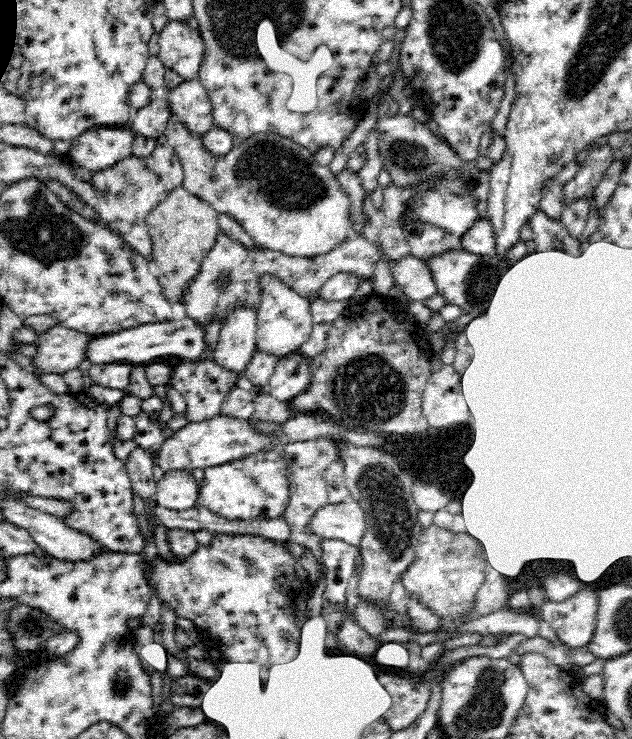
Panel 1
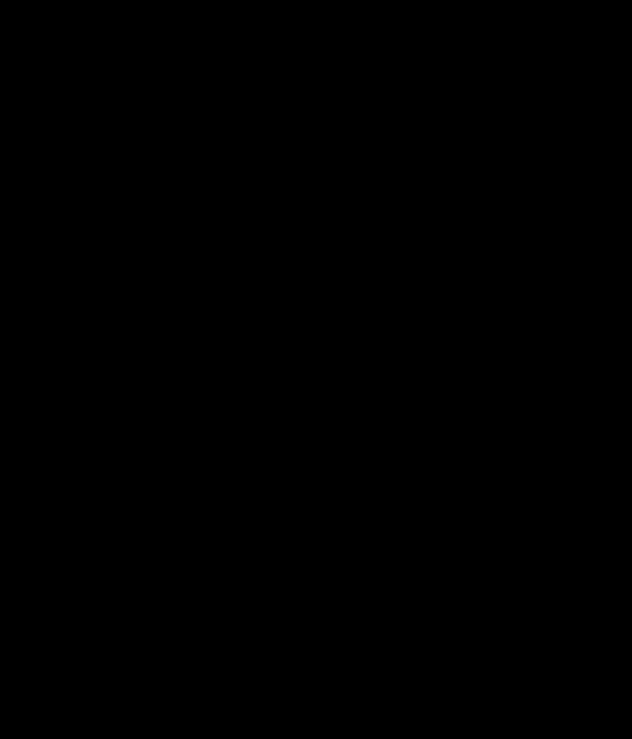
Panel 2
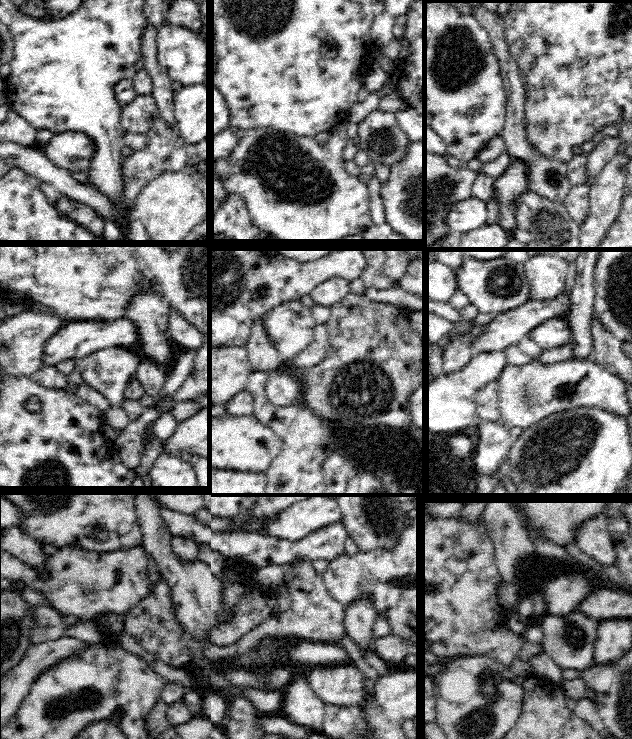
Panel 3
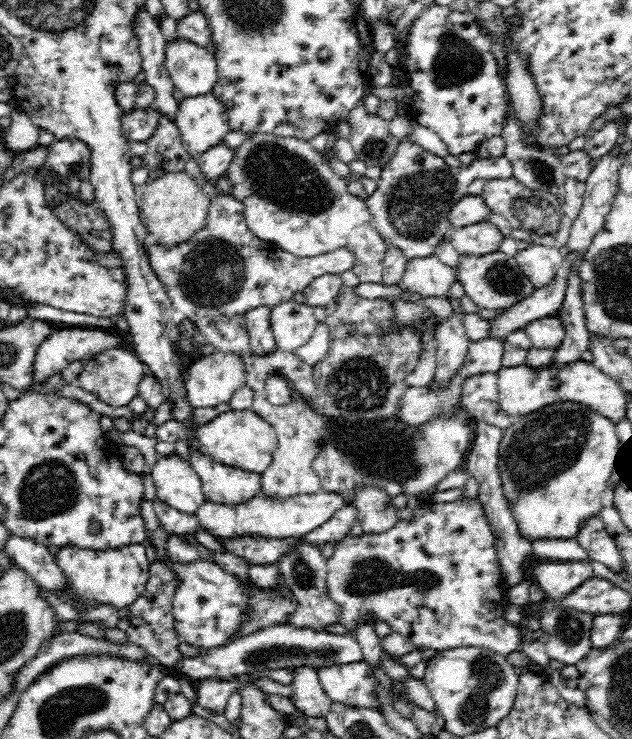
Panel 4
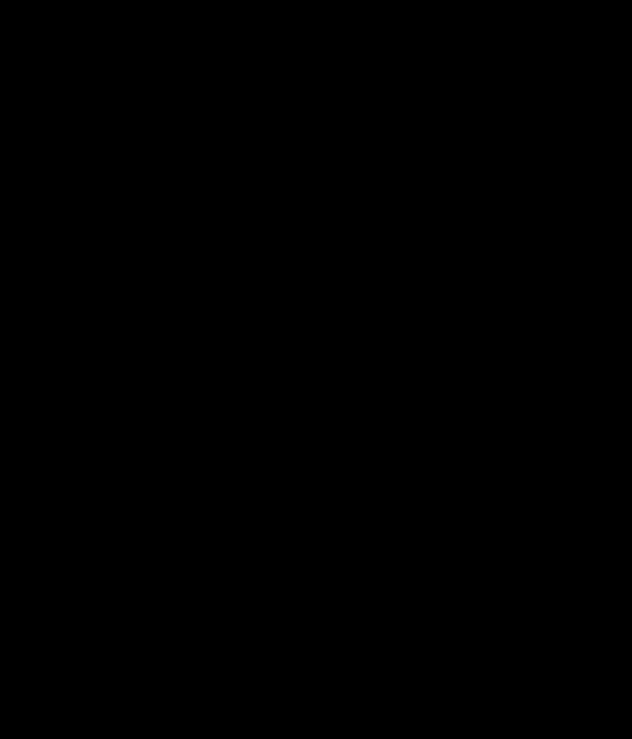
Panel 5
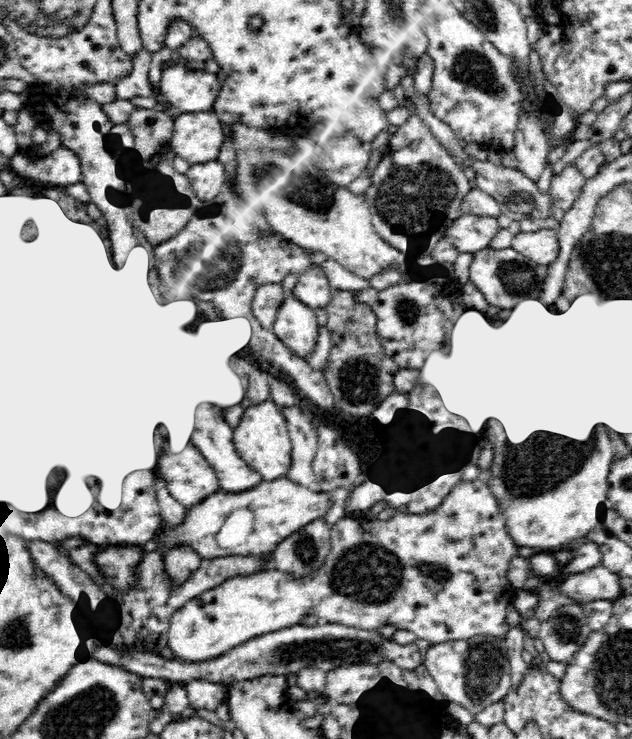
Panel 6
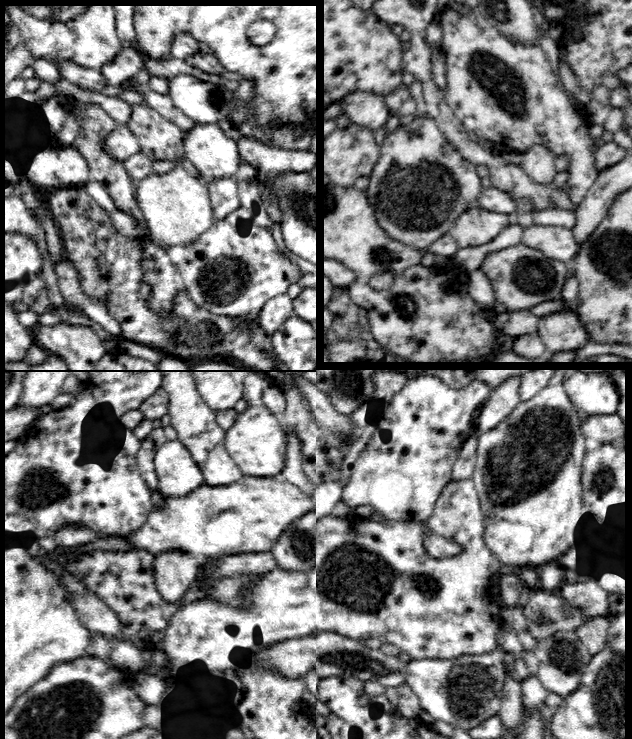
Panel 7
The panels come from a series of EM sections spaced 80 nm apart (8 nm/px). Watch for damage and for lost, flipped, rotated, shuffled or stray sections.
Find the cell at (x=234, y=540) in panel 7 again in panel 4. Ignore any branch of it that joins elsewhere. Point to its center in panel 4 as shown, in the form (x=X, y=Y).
(x=295, y=517)

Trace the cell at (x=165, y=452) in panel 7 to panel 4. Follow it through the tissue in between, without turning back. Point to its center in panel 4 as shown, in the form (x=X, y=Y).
(x=175, y=482)

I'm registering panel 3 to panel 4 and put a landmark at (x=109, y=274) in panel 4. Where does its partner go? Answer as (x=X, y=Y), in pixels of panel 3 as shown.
(x=105, y=267)

